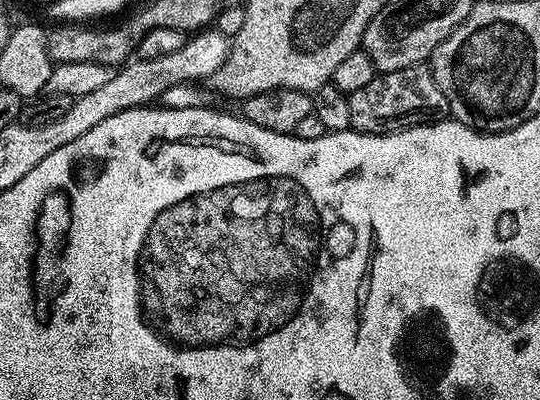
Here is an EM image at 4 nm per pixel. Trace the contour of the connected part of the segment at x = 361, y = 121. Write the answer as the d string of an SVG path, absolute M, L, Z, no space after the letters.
M428 63L407 66L394 72L378 72L367 86L348 93L351 106L350 129L354 132L379 134L380 132L402 132L420 124L438 124L449 116L449 103L439 90Z

